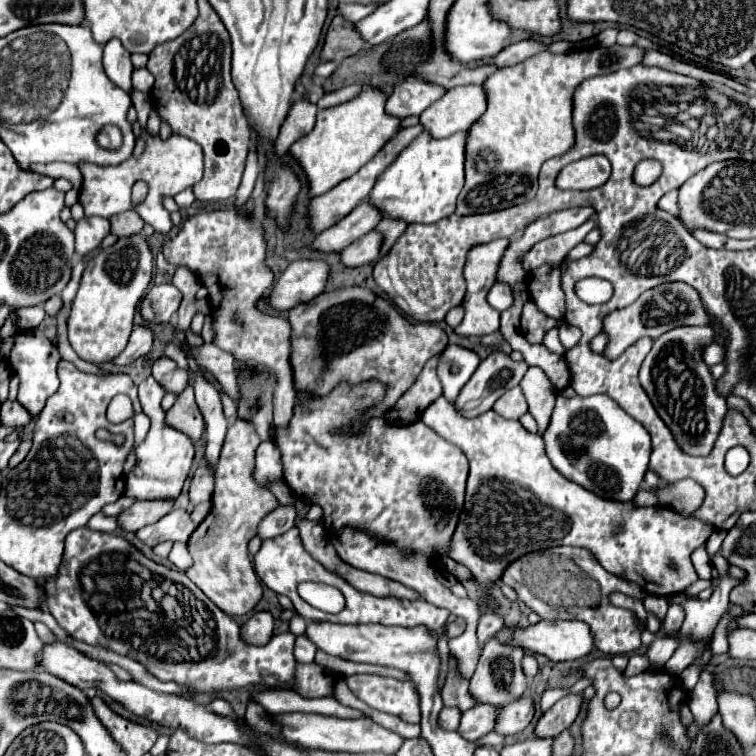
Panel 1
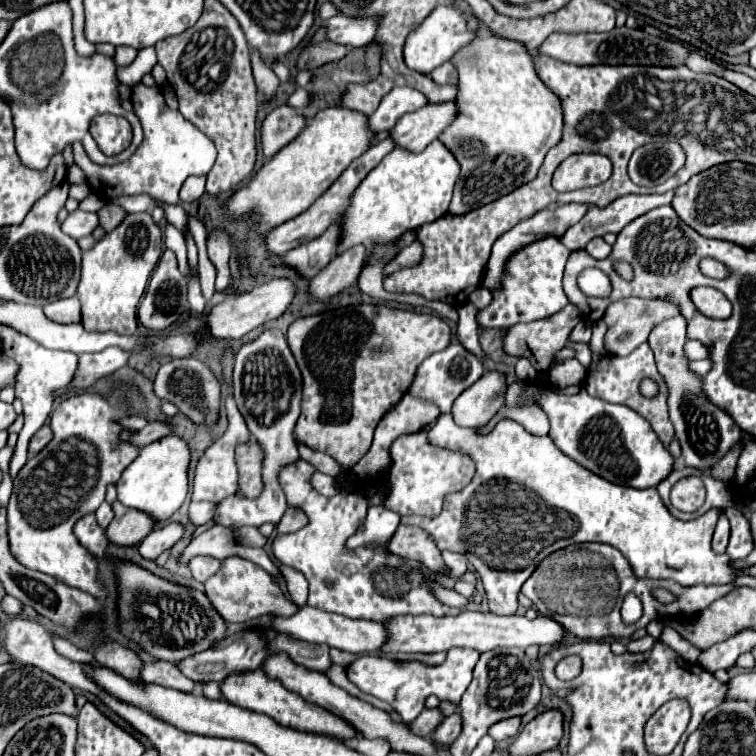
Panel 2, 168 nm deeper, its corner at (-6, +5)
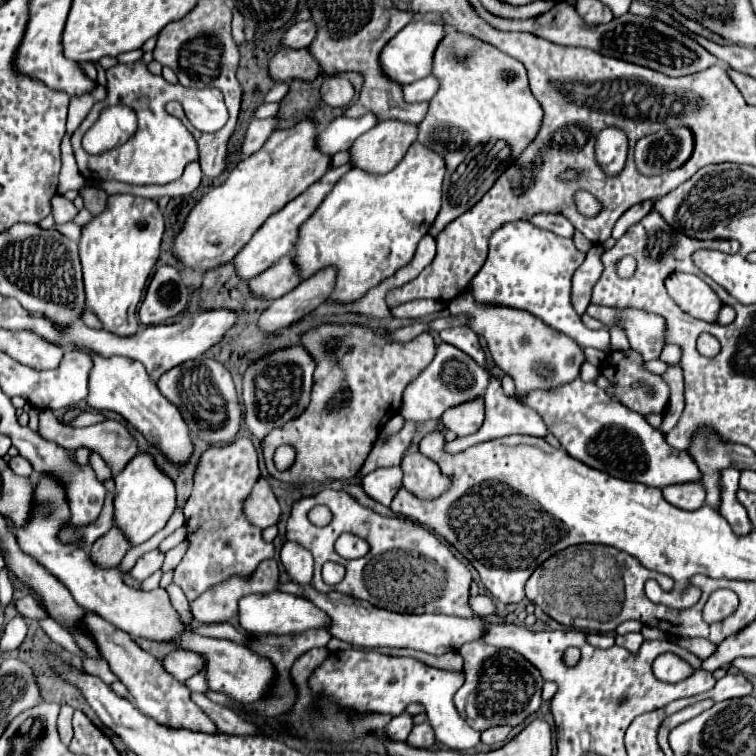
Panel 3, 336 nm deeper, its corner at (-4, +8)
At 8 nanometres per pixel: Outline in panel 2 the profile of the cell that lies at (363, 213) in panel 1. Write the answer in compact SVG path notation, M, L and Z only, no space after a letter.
M332 224L322 236L294 248L282 256L282 264L294 268L302 278L314 278L334 256L336 256L336 242L338 242L340 224Z

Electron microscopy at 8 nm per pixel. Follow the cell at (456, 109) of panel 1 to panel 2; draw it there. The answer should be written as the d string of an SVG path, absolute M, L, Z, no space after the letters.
M454 100L444 102L440 106L426 104L416 112L404 114L394 128L390 128L390 138L398 148L408 152L422 152L432 140L438 138L440 130L452 122L454 114Z

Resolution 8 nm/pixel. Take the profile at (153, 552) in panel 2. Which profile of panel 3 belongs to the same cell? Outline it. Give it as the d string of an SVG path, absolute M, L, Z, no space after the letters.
M160 549L148 551L148 553L144 553L144 555L136 561L136 565L132 567L130 575L132 575L138 583L142 583L142 581L144 581L146 577L150 577L156 569L160 569L162 563L164 563L164 553L162 553Z

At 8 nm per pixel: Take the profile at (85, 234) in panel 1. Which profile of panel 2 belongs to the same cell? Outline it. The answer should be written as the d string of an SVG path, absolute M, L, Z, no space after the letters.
M74 210L68 214L68 218L62 222L62 232L72 236L74 240L92 234L92 230L98 226L98 218L94 212Z

